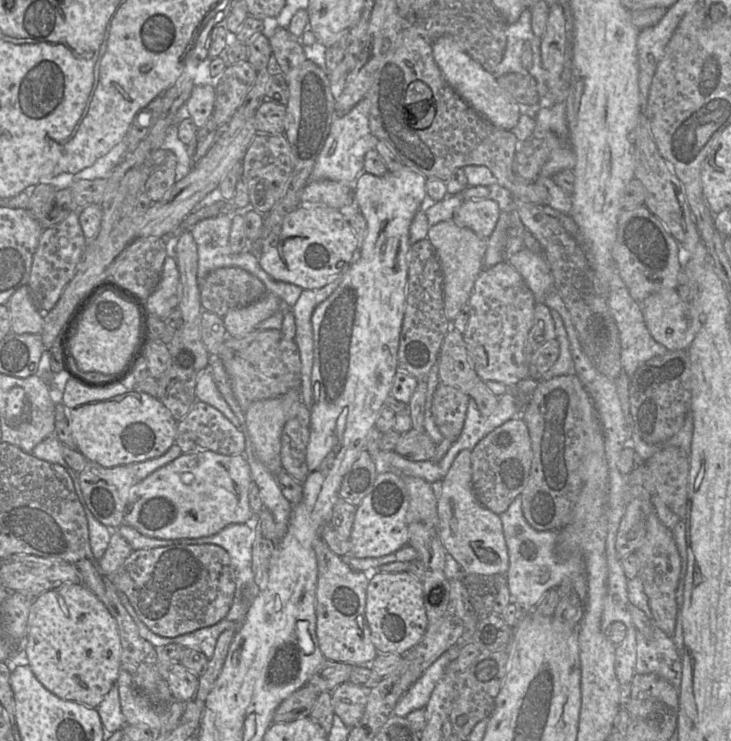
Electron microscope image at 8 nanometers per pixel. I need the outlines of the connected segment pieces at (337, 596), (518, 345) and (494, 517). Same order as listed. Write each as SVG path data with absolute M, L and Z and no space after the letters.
M321 537L315 540L314 551L318 569L315 591L316 636L320 651L326 660L352 666L369 665L379 653L371 642L365 619L368 579L363 572L354 571L344 563Z
M507 261L483 269L478 275L468 303L469 318L463 341L478 377L508 387L529 377L524 349L533 324L536 302L522 276Z
M462 450L442 479L441 495L437 498L439 536L446 552L470 574L494 576L506 574L508 550L500 516L478 501L472 486L471 451Z

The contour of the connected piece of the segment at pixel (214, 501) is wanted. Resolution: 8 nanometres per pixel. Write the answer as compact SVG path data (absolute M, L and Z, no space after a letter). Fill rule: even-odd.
M213 451L182 453L142 481L137 481L125 508L123 524L157 539L195 539L217 534L230 524L251 524L255 517L248 498L251 482L250 468L243 454L228 456Z

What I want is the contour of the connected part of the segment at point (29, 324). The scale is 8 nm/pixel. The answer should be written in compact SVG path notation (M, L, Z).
M28 285L18 288L9 298L7 307L10 312L11 331L16 334L41 333L44 312L35 305Z

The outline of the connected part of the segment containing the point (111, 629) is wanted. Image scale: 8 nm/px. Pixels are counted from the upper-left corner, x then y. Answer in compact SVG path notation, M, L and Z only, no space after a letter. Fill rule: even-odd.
M65 583L43 592L35 599L33 599L29 611L26 638L23 643L23 649L21 649L21 651L17 654L19 657L23 658L24 652L26 654L28 666L30 667L31 671L33 672L37 680L48 691L50 691L60 699L83 704L89 708L97 708L99 706L99 704L104 700L111 688L116 684L119 672L121 670L122 647L116 620L110 614L106 606L101 602L101 600L82 583Z

